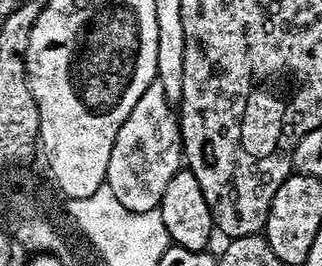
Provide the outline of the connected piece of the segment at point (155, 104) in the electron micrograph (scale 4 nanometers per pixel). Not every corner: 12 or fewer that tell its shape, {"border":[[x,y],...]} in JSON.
{"border":[[159,80],[114,136],[106,184],[157,209],[182,168],[180,124]]}

